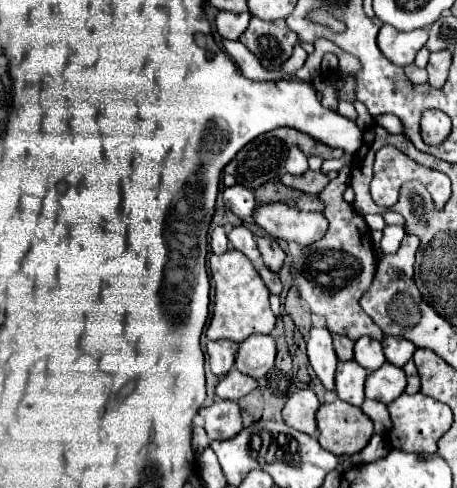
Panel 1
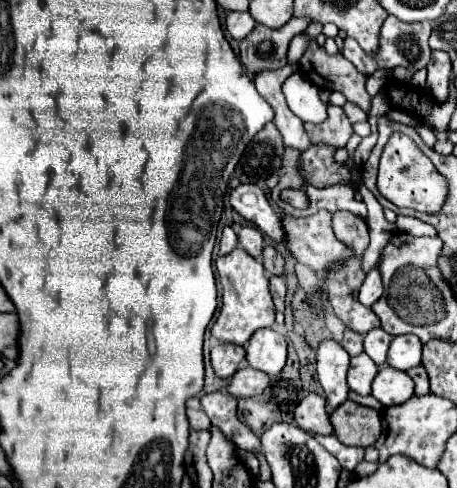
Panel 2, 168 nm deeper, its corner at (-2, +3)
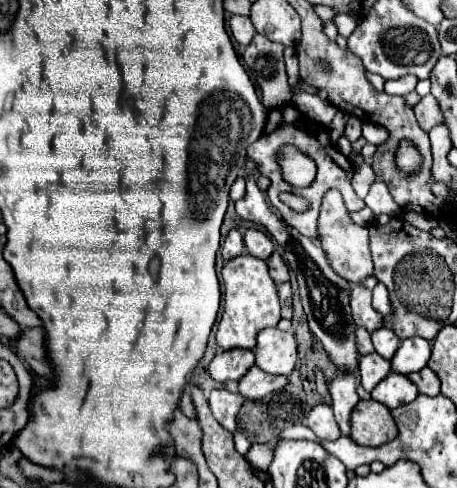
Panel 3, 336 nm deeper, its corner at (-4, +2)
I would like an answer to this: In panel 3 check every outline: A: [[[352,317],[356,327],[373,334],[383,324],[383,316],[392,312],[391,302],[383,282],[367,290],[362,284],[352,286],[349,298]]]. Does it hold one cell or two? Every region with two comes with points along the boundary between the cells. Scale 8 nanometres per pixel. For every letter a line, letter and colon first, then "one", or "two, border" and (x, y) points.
A: two, border (372, 290), (371, 305), (382, 316)

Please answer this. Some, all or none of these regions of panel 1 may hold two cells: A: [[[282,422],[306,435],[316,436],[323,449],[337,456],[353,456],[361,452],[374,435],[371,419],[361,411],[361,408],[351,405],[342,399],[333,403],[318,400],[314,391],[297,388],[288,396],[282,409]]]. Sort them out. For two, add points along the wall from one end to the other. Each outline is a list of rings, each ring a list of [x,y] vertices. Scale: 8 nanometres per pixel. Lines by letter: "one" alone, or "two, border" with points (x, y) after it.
A: two, border (321, 401), (315, 413), (316, 435)

